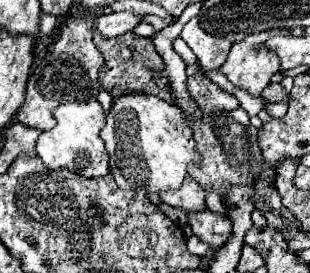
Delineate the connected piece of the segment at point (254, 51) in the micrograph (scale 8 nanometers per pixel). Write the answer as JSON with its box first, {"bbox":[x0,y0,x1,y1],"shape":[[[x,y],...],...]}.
{"bbox":[219,30,287,98],"shape":[[[267,30],[235,42],[219,70],[233,86],[247,90],[255,98],[261,96],[263,88],[271,82],[271,76],[279,72],[279,60],[275,52],[261,50],[263,42],[273,34],[287,34],[287,30]]]}

